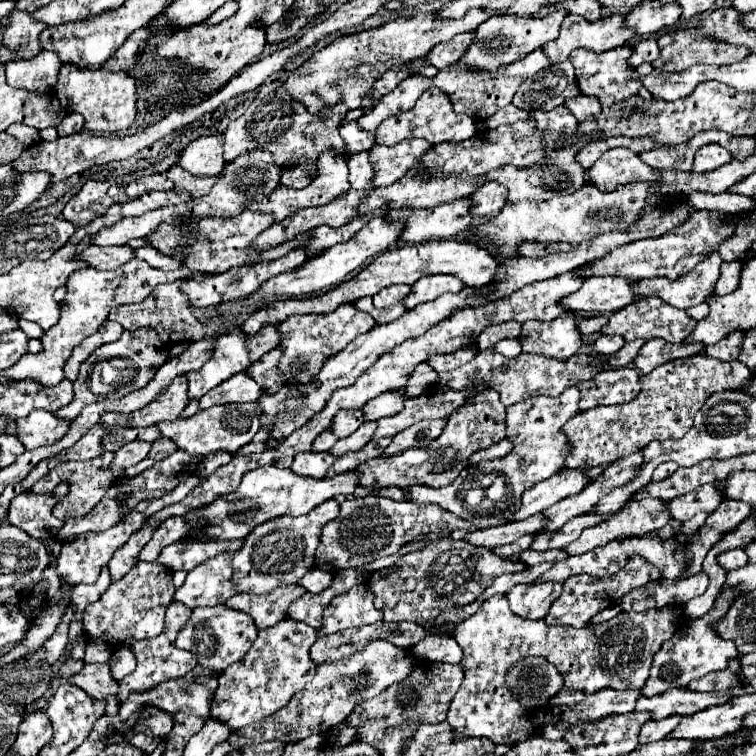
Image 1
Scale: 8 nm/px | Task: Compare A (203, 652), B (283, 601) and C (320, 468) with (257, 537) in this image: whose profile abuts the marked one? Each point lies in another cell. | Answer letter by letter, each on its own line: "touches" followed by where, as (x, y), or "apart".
A: touches (207, 605)
B: touches (261, 593)
C: apart

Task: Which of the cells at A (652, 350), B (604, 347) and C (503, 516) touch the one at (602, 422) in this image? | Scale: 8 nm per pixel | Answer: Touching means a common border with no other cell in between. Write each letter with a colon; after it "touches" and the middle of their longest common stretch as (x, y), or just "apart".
A: touches (670, 360)
B: apart
C: touches (566, 436)

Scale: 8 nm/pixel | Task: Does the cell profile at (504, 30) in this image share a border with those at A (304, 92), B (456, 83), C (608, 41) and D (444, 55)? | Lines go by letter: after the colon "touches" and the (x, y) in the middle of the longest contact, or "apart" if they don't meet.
A: touches (481, 22)
B: touches (501, 67)
C: touches (558, 32)
D: touches (467, 48)

